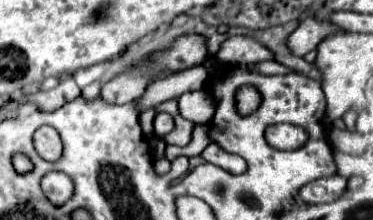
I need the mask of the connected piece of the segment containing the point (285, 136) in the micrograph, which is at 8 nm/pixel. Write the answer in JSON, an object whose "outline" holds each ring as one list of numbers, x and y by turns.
{"outline":[[278,124,269,126,265,132,265,139,270,146,278,150,294,150,306,142,306,131,292,124]]}

